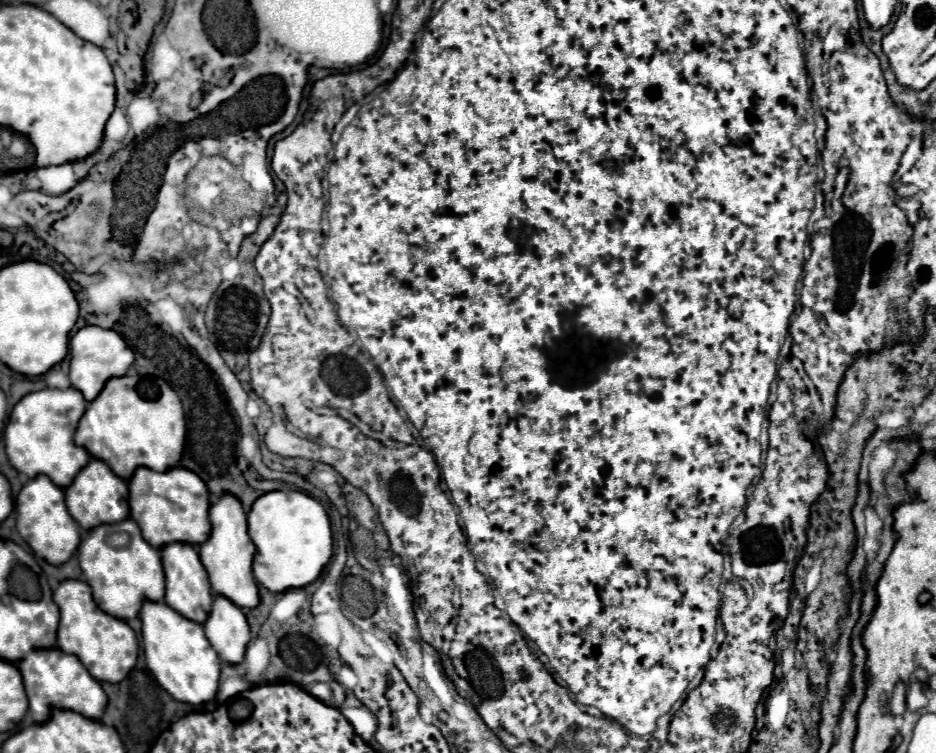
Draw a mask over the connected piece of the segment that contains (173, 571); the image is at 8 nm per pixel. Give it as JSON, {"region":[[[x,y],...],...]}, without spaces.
{"region":[[[170,543],[160,549],[164,573],[166,573],[166,603],[180,611],[186,619],[192,619],[196,623],[204,623],[208,619],[208,613],[212,609],[212,589],[208,583],[208,575],[204,571],[204,565],[200,563],[198,551],[188,543]]]}

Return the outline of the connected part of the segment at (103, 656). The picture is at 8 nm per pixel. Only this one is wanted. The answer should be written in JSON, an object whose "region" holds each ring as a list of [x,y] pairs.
{"region":[[[62,581],[54,591],[54,601],[60,605],[60,627],[56,643],[58,649],[76,655],[96,681],[120,683],[126,679],[138,659],[138,639],[132,627],[126,621],[100,611],[92,599],[92,589],[84,581]]]}

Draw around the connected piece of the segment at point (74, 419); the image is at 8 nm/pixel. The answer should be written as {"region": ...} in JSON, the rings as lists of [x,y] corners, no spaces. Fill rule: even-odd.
{"region":[[[42,389],[28,393],[12,411],[4,429],[4,445],[10,465],[34,479],[36,475],[48,475],[58,487],[68,487],[78,475],[80,467],[88,463],[90,455],[82,447],[74,445],[74,431],[80,417],[86,411],[86,401],[76,389]]]}

